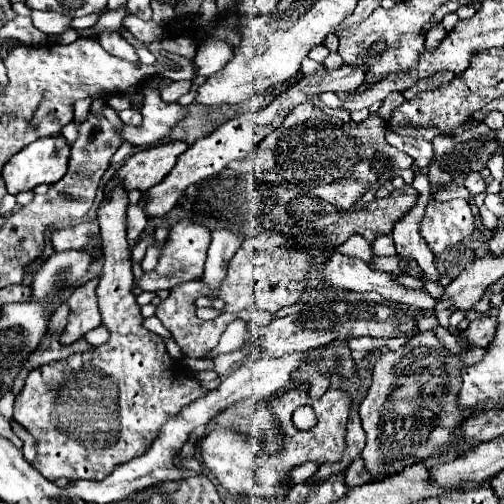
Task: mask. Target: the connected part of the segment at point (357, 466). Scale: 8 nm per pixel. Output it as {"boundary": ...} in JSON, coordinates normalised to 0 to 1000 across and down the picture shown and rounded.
{"boundary":[[[706,911],[690,935],[687,935],[687,970],[702,970],[710,962],[722,962],[722,958],[734,958],[734,938],[722,931],[722,919],[718,911]]]}

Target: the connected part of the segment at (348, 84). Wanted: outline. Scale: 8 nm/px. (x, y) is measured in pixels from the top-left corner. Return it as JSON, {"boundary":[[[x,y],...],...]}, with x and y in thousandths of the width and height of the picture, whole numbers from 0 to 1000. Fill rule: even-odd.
{"boundary":[[[679,129],[675,137],[643,137],[643,141],[627,141],[611,153],[599,153],[587,169],[579,169],[575,177],[567,177],[556,192],[548,192],[528,216],[508,220],[508,224],[488,224],[476,232],[464,232],[448,244],[440,244],[437,252],[429,252],[413,272],[393,276],[385,288],[373,292],[373,300],[365,308],[353,312],[353,323],[345,327],[345,335],[325,351],[321,363],[306,367],[294,379],[294,407],[290,407],[290,427],[294,431],[325,431],[353,399],[353,391],[361,387],[361,379],[393,359],[405,359],[413,351],[429,351],[437,339],[444,339],[452,331],[456,319],[468,315],[488,315],[496,304],[504,304],[504,296],[512,296],[512,288],[520,284],[524,272],[532,272],[544,256],[552,256],[552,248],[560,248],[560,240],[567,236],[567,224],[575,224],[587,208],[607,204],[615,192],[627,192],[635,185],[667,185],[667,181],[702,181],[706,173],[714,173],[722,165],[722,145],[726,145],[726,129]]]}

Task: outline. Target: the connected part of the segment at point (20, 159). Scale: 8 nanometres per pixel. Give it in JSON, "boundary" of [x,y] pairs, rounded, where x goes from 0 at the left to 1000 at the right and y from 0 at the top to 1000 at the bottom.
{"boundary":[[[119,268],[111,272],[87,272],[75,276],[60,288],[52,288],[52,296],[36,300],[12,327],[8,327],[8,359],[12,359],[12,375],[20,387],[36,387],[44,379],[63,379],[71,367],[83,363],[111,363],[127,351],[131,335],[135,335],[135,308],[139,308],[139,288],[127,284],[127,276]]]}

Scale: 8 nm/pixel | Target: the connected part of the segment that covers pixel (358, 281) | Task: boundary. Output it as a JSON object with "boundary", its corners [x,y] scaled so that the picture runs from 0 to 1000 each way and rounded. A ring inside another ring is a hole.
{"boundary":[[[663,498],[659,510],[651,514],[651,522],[647,522],[643,538],[639,538],[639,550],[643,550],[651,562],[667,565],[667,569],[683,569],[683,573],[698,573],[698,577],[746,577],[746,581],[754,581],[754,585],[758,585],[762,593],[770,593],[770,597],[790,597],[790,601],[806,601],[806,605],[833,609],[833,613],[861,613],[861,605],[869,605],[869,593],[861,593],[849,577],[798,569],[798,565],[782,562],[770,542],[734,534],[730,522],[722,522],[718,514],[687,510],[687,506],[671,502],[671,498]]]}

